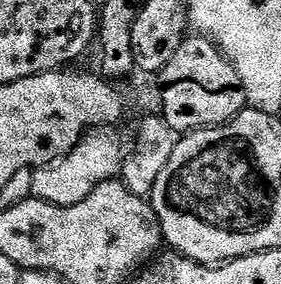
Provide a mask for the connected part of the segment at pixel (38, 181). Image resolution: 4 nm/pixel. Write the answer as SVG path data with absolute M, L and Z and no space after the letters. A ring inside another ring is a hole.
M110 127L92 129L67 157L35 169L32 179L33 196L44 203L72 207L83 199L88 199L88 195L92 195L92 191L100 187L100 183L115 180L122 171L124 145L122 149L122 141L114 132Z

